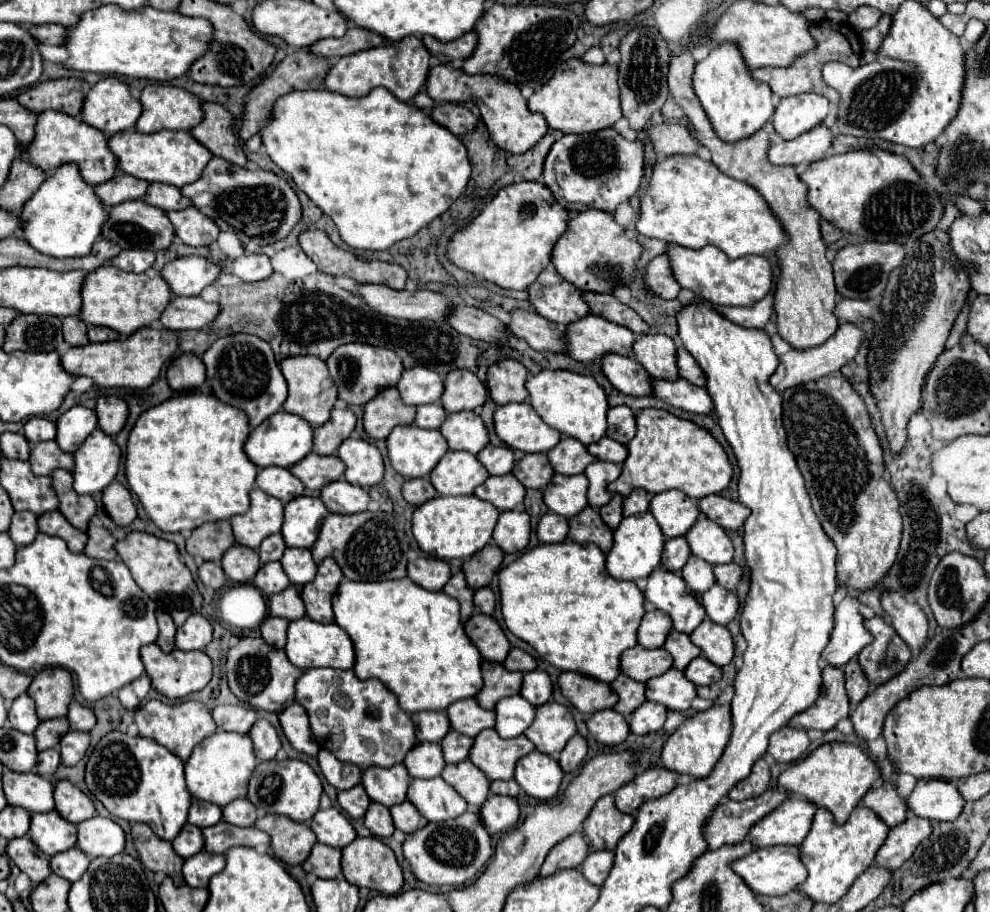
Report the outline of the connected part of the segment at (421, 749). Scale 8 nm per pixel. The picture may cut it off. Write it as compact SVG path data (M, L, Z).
M417 743L403 761L407 765L407 771L411 771L411 777L437 777L441 775L445 767L443 751L439 743Z

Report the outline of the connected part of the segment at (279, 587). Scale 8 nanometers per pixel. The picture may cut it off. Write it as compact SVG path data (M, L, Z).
M265 563L257 571L253 585L257 589L261 589L261 593L265 593L265 595L275 595L275 593L281 593L283 589L287 589L291 585L291 581L285 575L281 563Z

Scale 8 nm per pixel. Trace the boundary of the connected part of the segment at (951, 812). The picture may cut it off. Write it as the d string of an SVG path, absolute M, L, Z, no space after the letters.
M921 779L905 803L909 811L927 821L951 821L959 817L965 799L955 791L953 783L941 779Z

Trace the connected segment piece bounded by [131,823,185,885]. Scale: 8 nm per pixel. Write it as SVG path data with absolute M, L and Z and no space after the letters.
M133 823L131 829L131 839L133 845L137 849L137 855L141 859L141 863L149 869L149 871L163 871L165 875L169 875L173 879L175 885L183 885L183 873L181 873L181 865L183 865L183 857L179 857L169 841L159 839L153 829L145 823Z

